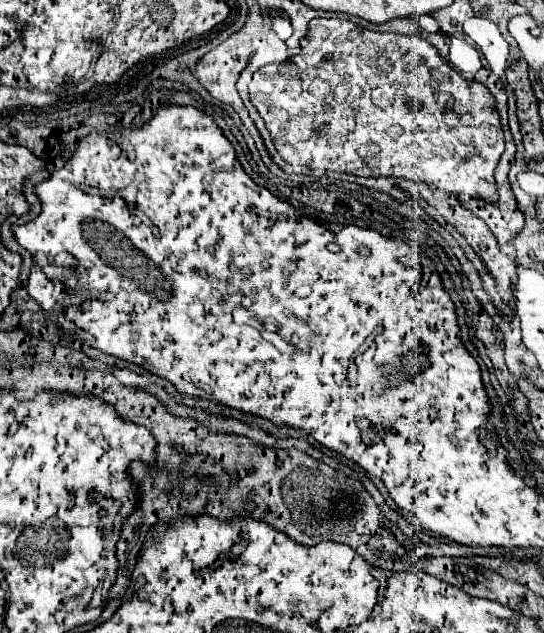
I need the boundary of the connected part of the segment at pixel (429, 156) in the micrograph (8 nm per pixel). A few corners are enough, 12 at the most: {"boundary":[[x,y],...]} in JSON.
{"boundary":[[313,19],[251,103],[289,165],[499,199],[493,95]]}

